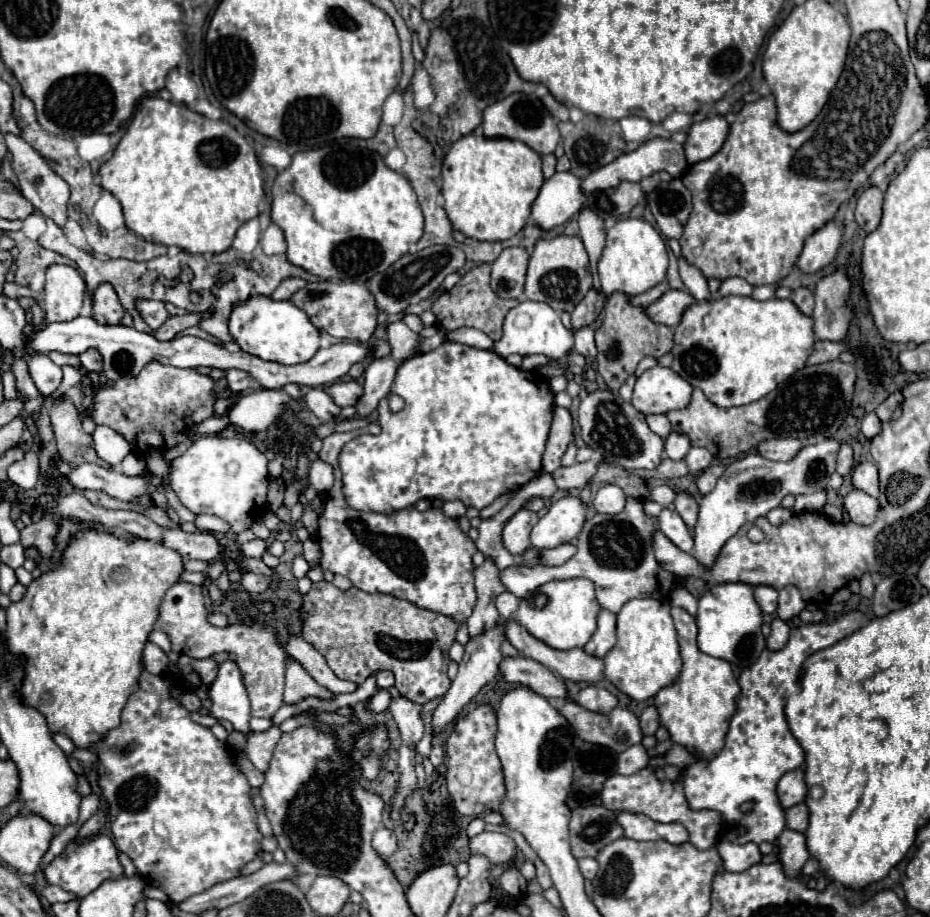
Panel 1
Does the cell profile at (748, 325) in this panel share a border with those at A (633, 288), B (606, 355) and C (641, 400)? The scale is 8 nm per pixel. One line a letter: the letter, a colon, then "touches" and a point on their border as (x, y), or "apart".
A: apart
B: touches (672, 340)
C: touches (681, 377)

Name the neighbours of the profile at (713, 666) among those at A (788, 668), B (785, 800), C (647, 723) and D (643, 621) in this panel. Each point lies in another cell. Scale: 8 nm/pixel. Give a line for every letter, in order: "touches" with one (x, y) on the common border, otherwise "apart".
A: touches (729, 723)
B: apart
C: touches (657, 713)
D: touches (679, 655)

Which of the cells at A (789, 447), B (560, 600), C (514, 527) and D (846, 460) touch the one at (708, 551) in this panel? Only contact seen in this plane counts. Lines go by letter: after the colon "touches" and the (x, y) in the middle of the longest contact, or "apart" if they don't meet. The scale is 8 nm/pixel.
A: touches (778, 460)
B: apart
C: apart
D: touches (836, 456)

